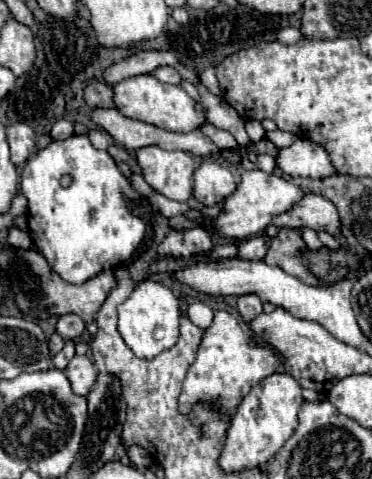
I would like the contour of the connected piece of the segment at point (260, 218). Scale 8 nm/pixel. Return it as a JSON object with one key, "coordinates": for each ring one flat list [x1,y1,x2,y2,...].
{"coordinates":[[256,168,246,170,242,174,242,180,240,180,236,192,226,198,224,214,220,214,216,218,216,234,214,236,244,240,254,234,260,234,272,222,274,216,292,210,292,206,296,206,306,194,308,192,304,192,300,186,296,186,294,182,288,182,282,176,276,176,276,174,264,176,264,172,256,170]]}

